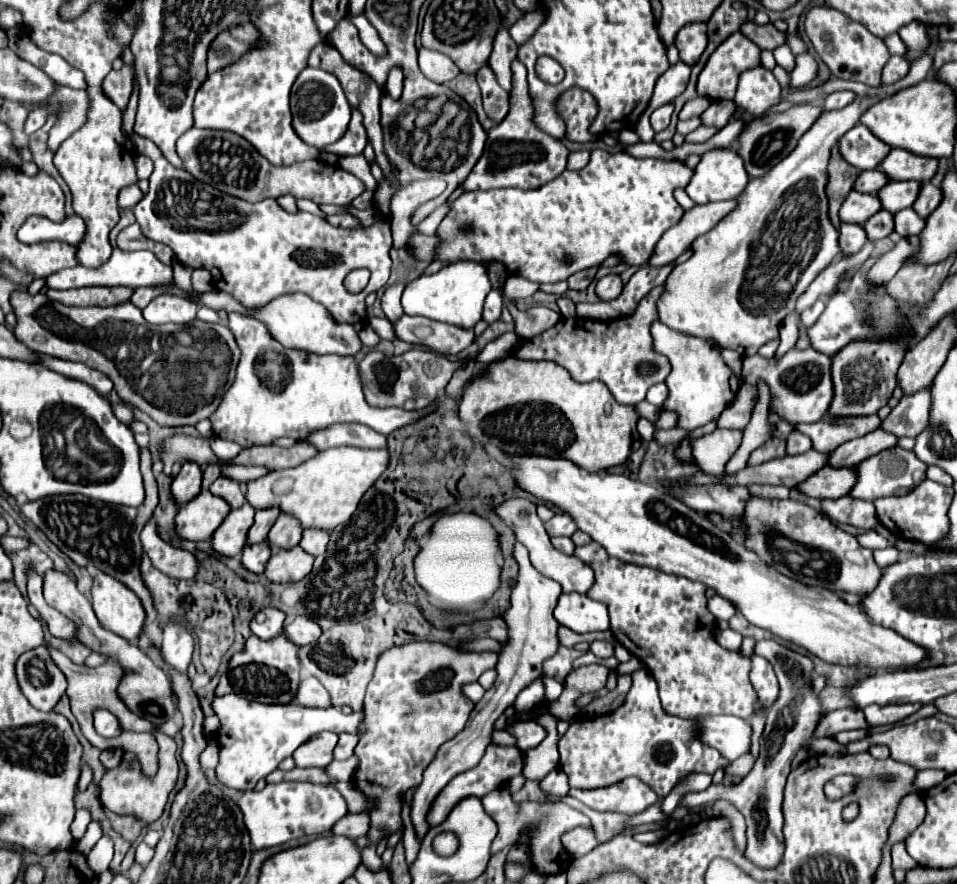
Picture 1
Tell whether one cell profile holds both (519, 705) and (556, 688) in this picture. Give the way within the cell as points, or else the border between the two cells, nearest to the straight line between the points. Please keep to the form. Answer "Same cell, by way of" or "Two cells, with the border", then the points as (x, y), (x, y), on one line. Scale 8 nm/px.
Two cells, with the border (544, 677), (543, 682), (545, 689), (545, 700)

